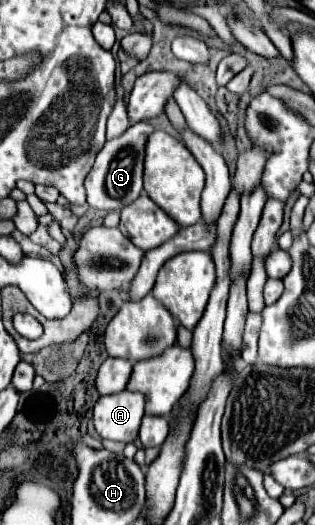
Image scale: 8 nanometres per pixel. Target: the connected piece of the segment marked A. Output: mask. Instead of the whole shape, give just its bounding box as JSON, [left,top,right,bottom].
[93,391,145,443]

